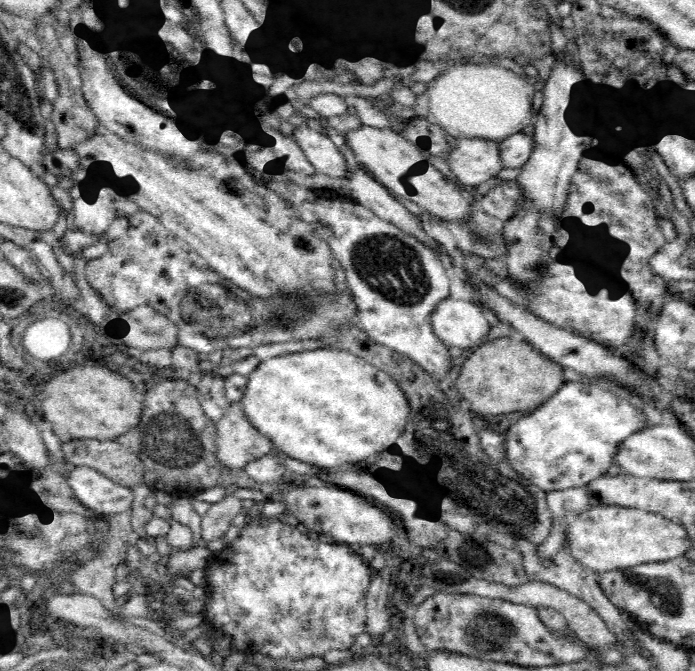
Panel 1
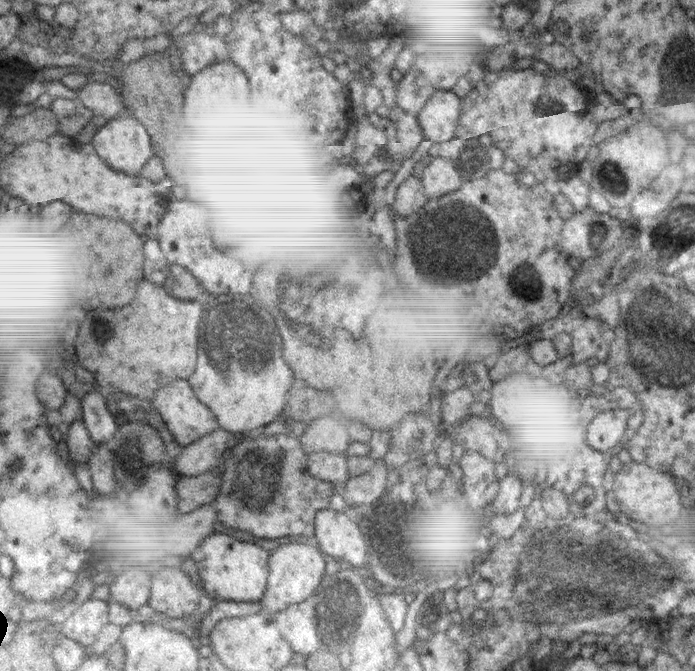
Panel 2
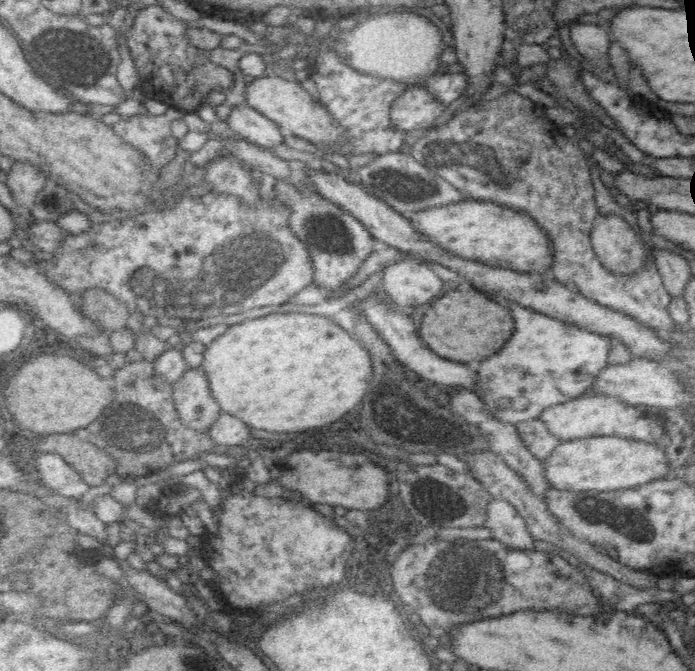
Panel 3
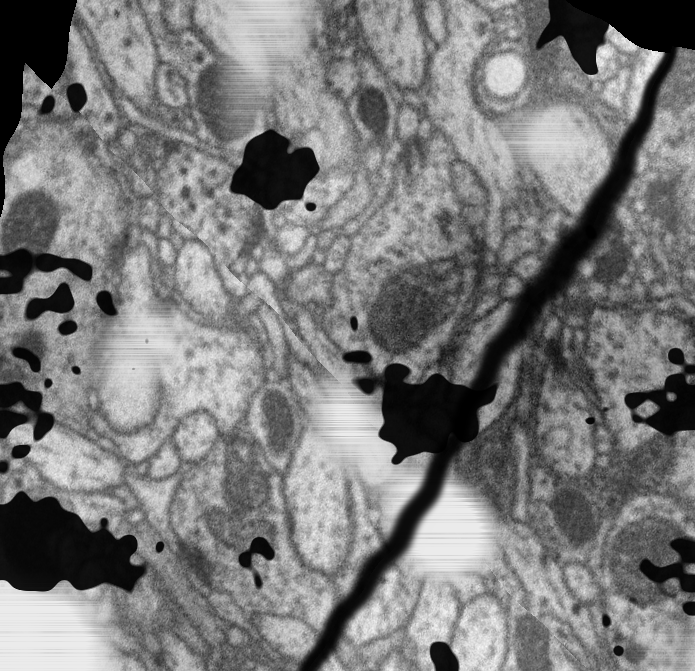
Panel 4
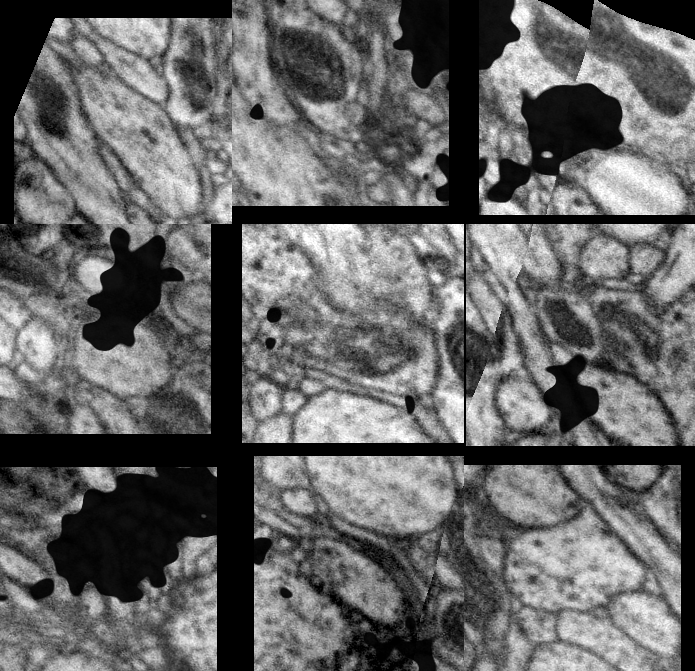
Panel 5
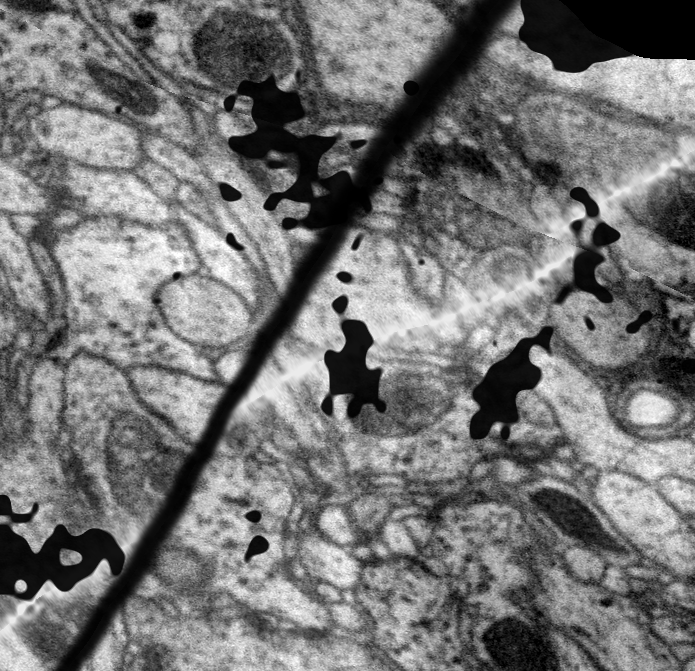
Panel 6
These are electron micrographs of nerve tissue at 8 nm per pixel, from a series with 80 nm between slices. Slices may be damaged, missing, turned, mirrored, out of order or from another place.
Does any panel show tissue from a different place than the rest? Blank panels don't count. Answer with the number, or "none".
2

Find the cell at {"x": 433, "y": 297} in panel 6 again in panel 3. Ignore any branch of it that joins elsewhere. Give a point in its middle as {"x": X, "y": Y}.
{"x": 226, "y": 431}

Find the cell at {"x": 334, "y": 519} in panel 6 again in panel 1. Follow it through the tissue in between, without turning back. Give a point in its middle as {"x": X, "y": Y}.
{"x": 326, "y": 157}

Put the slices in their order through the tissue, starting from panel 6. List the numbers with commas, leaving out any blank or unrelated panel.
6, 4, 3, 5, 1

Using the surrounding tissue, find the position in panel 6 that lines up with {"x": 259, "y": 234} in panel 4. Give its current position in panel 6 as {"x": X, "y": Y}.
{"x": 407, "y": 562}

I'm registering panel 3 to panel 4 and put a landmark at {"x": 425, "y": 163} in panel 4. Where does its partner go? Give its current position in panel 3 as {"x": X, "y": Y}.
{"x": 99, "y": 261}

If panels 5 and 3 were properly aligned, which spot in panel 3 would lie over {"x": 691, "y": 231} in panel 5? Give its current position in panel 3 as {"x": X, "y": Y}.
{"x": 465, "y": 44}

